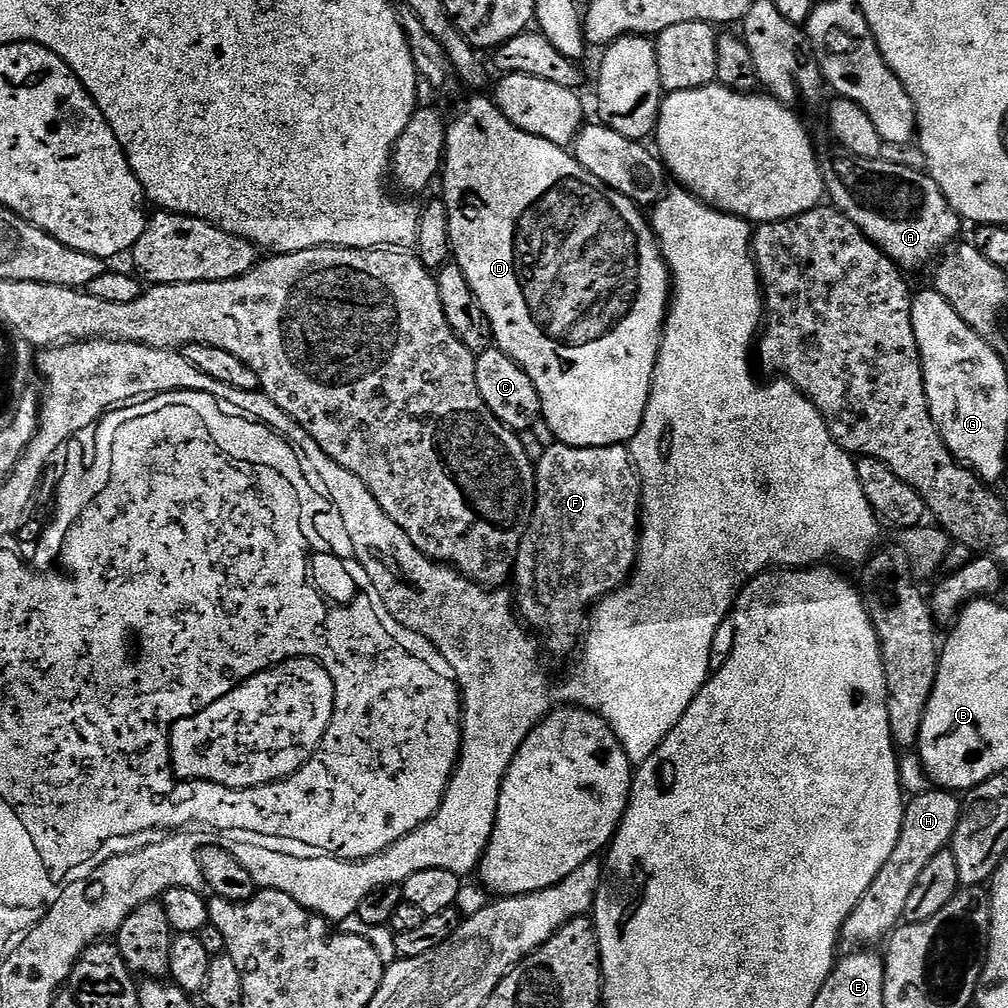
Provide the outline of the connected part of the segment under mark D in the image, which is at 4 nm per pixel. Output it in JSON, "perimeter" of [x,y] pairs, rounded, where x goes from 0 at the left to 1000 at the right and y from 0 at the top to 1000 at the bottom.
{"perimeter":[[[480,93],[469,95],[472,96],[461,105],[456,116],[444,123],[444,146],[438,168],[438,197],[446,216],[450,260],[456,265],[458,272],[462,272],[466,288],[470,288],[486,319],[491,344],[510,355],[510,359],[514,359],[514,363],[518,363],[518,367],[526,371],[526,379],[530,379],[536,392],[539,420],[544,420],[545,427],[552,432],[549,434],[555,439],[570,444],[622,441],[633,431],[637,415],[641,411],[655,340],[659,334],[659,318],[663,316],[665,291],[668,289],[663,261],[659,259],[651,231],[647,229],[640,211],[639,214],[635,211],[638,209],[628,198],[613,192],[613,188],[605,188],[601,181],[593,181],[593,177],[589,177],[585,169],[577,166],[563,147],[555,147],[550,145],[550,141],[542,141],[538,137],[530,137],[530,133],[514,129],[514,125],[510,125],[498,114],[491,98],[484,96],[483,99]]]}

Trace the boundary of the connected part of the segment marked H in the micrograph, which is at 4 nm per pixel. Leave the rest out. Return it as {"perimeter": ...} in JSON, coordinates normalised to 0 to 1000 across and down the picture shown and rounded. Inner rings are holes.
{"perimeter":[[[922,784],[914,790],[906,790],[897,799],[895,823],[891,827],[891,839],[887,839],[879,859],[871,863],[871,871],[863,875],[863,883],[855,887],[855,895],[847,899],[843,911],[839,911],[837,922],[833,925],[836,939],[841,942],[861,942],[894,920],[899,895],[915,863],[927,851],[927,847],[938,844],[944,836],[944,828],[950,819],[953,795],[939,784]]]}

